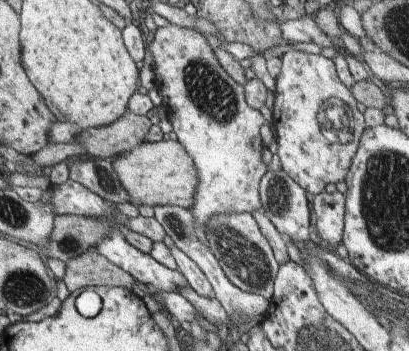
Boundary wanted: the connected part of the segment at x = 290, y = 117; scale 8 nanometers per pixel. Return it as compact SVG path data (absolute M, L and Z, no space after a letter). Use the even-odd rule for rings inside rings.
M289 49L281 59L282 65L276 78L275 105L273 105L273 122L277 131L277 154L281 160L282 171L287 173L305 192L317 196L324 192L327 185L343 182L355 156L362 132L366 129L363 113L357 109L357 101L349 88L339 80L336 66L331 59L323 55L314 55ZM333 106L343 107L349 113L349 126L337 131L327 119L327 110Z

